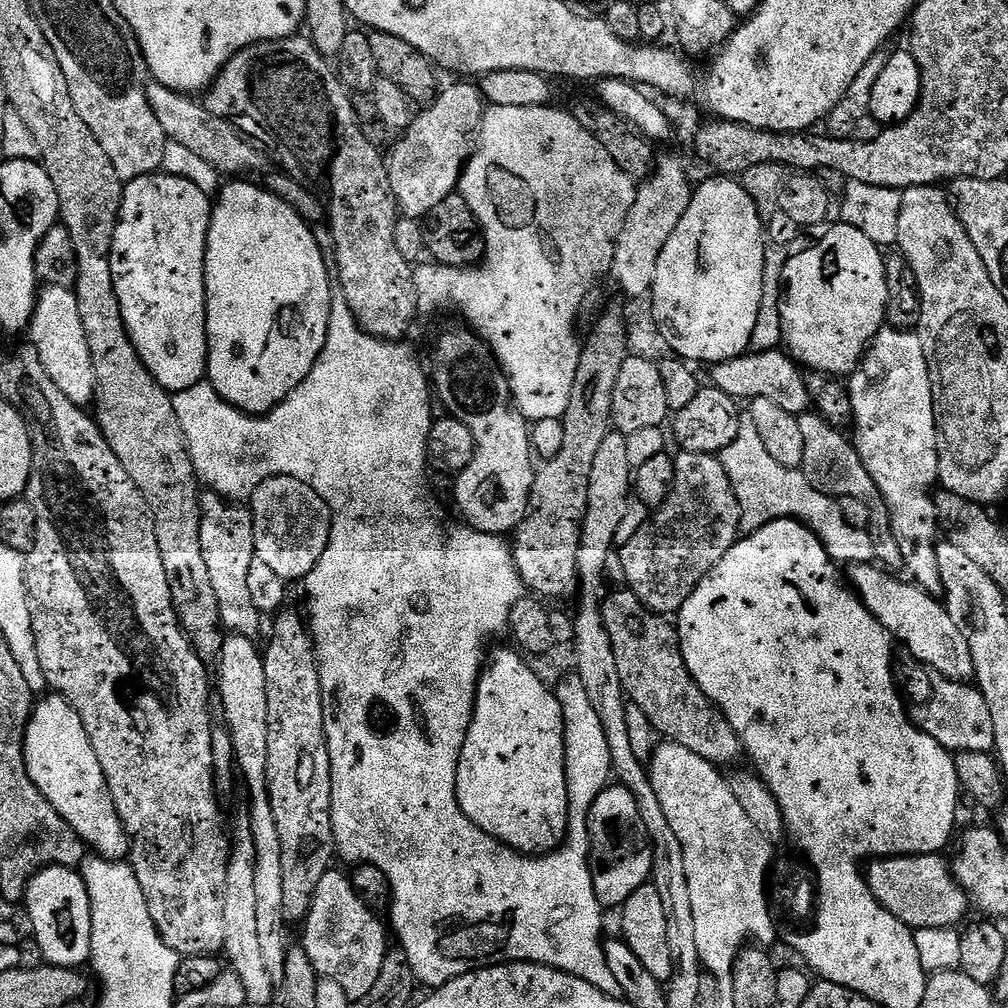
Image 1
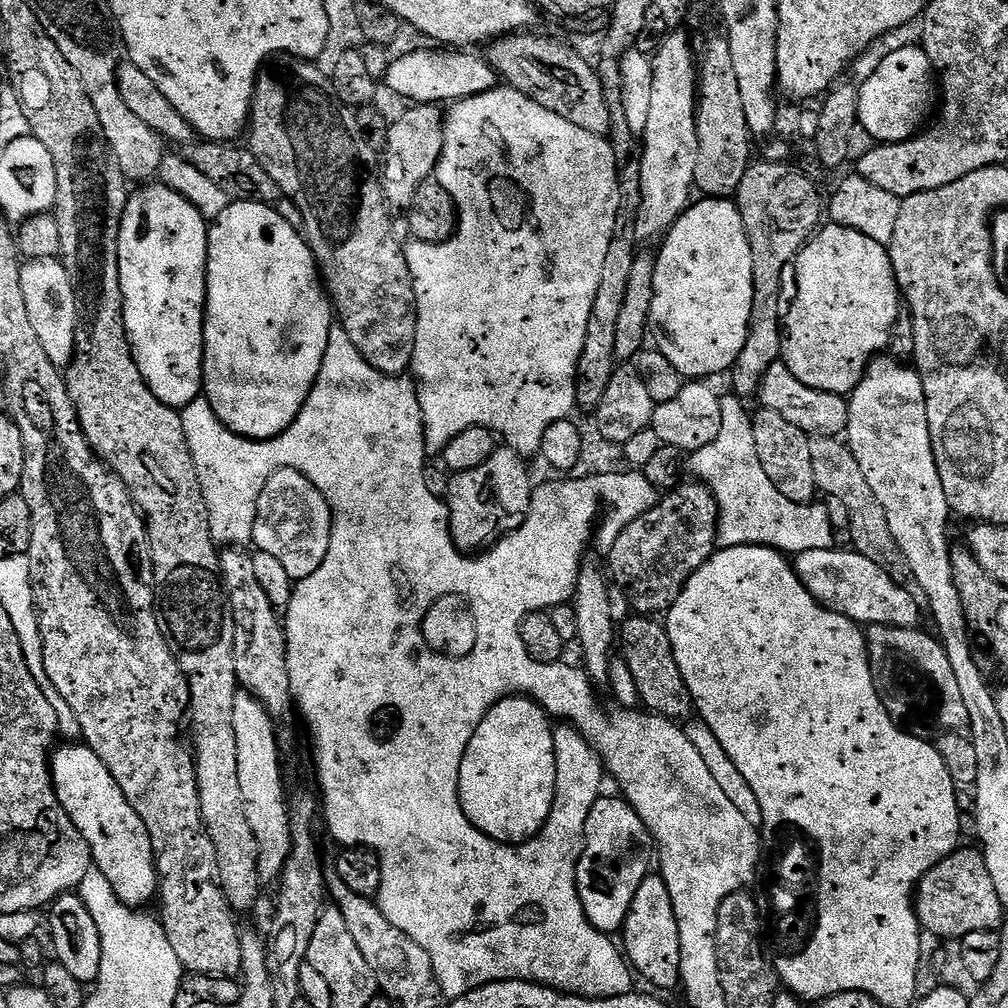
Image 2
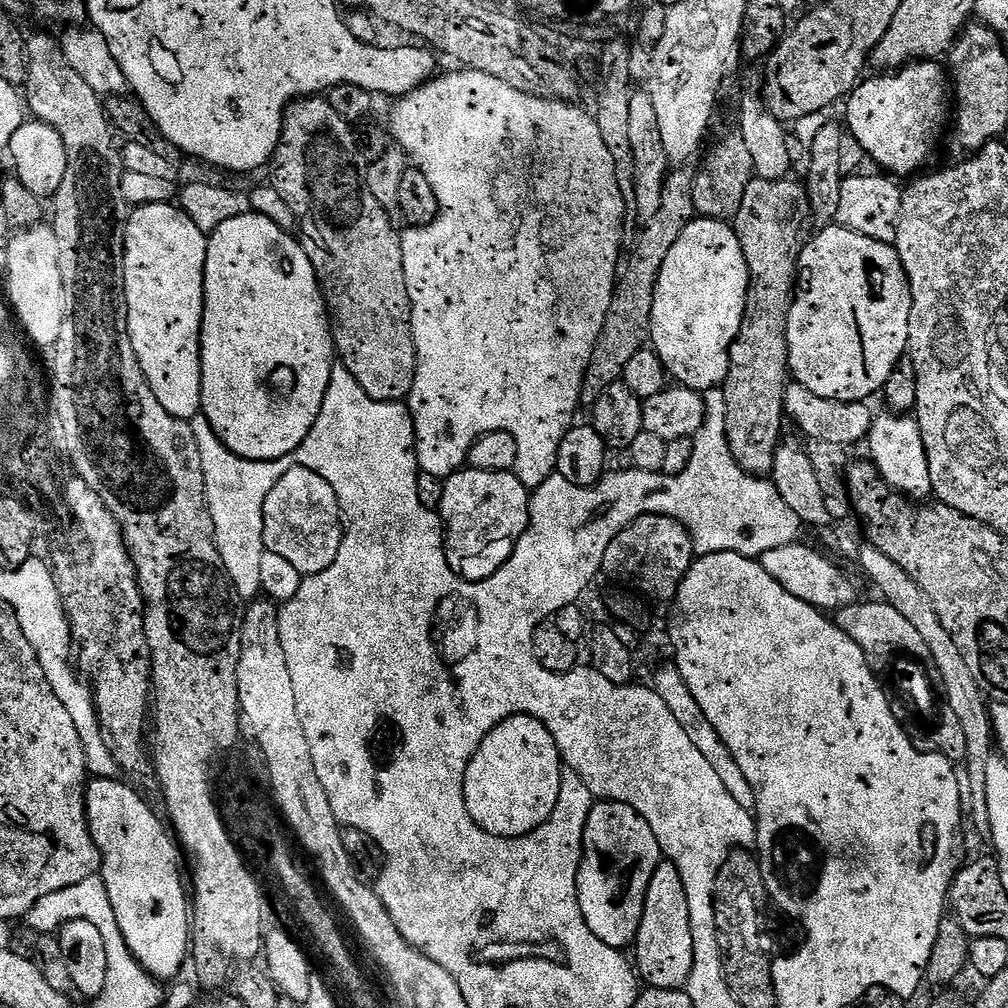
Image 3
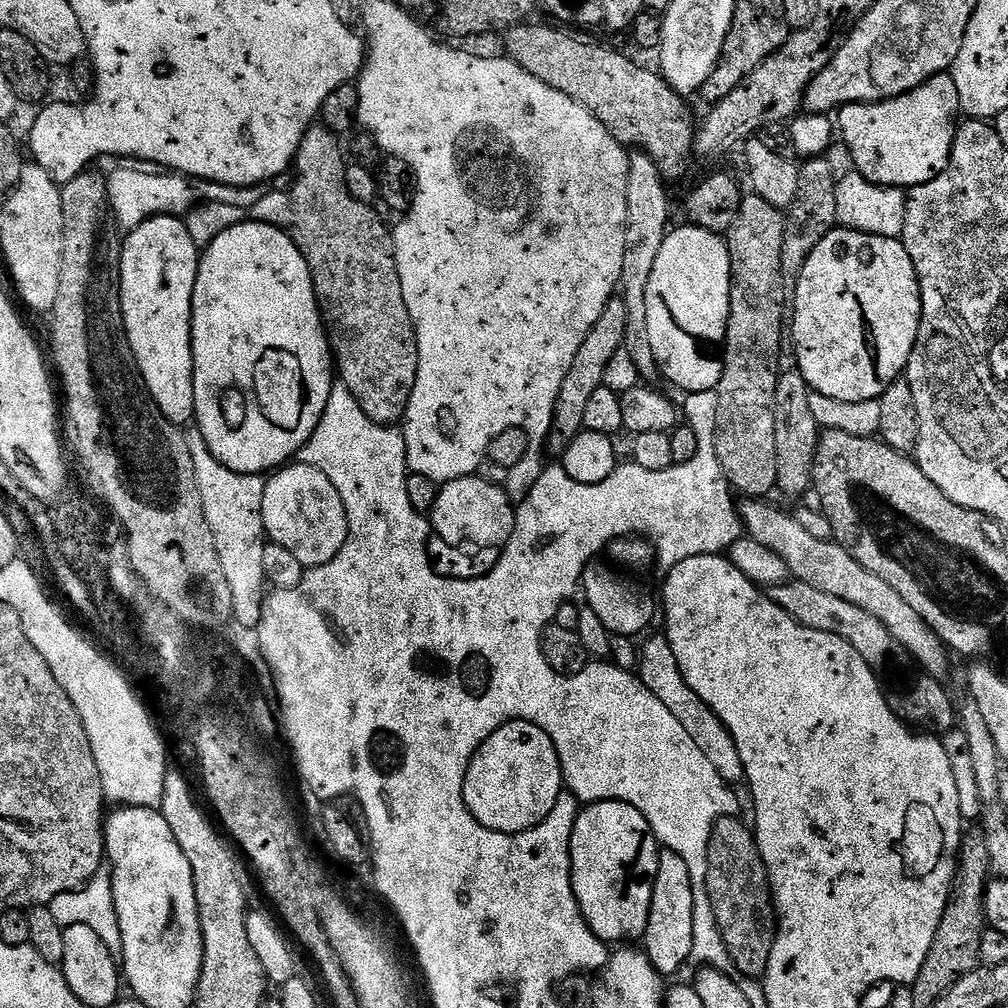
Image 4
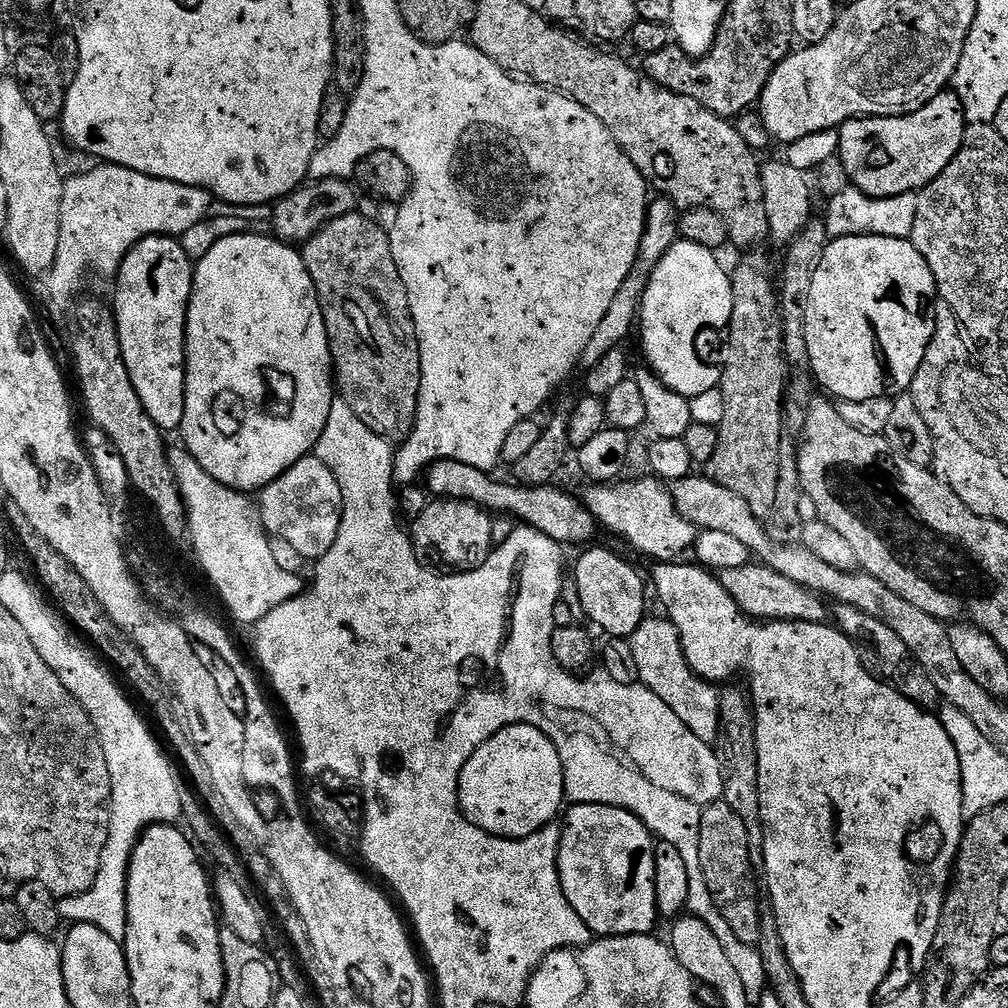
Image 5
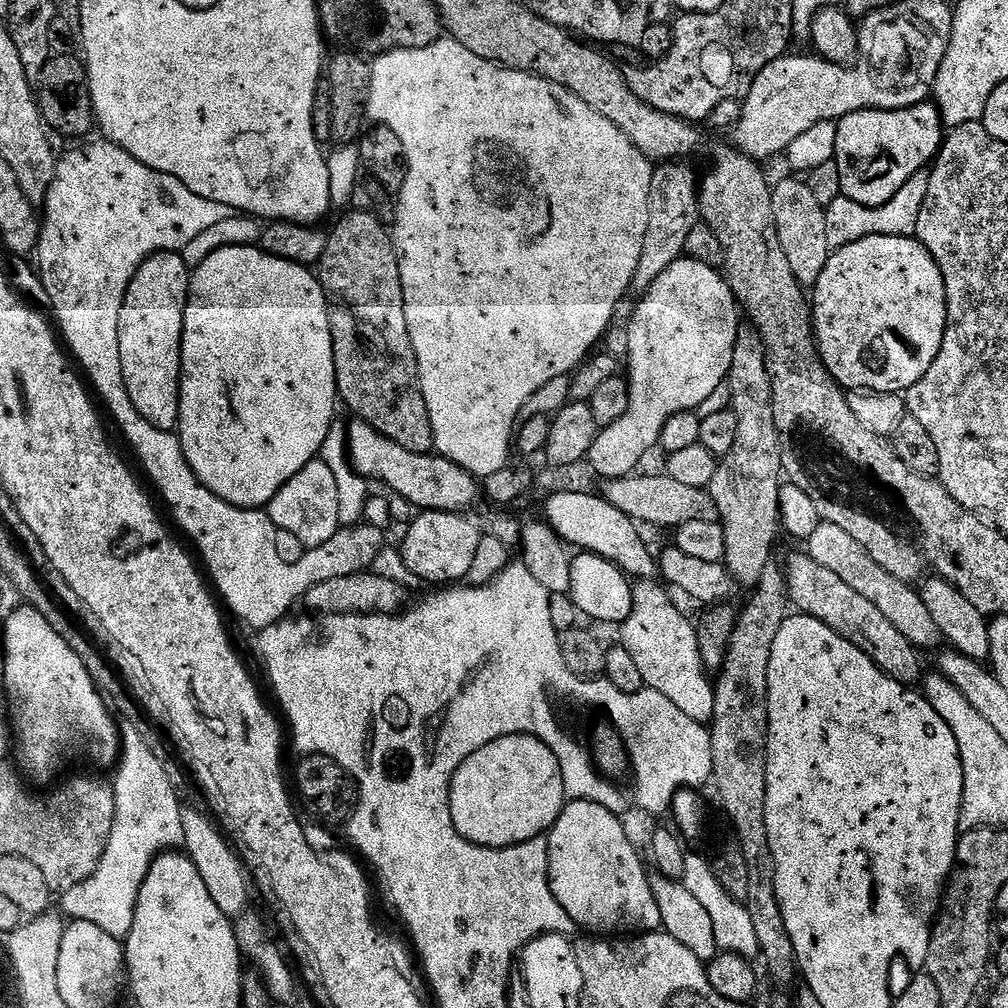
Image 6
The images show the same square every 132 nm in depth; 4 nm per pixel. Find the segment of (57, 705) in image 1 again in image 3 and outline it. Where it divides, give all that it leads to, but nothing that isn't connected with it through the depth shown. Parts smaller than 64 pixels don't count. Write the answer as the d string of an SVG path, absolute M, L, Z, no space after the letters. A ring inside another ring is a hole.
M96 778L87 785L84 797L84 806L88 810L88 828L92 832L92 841L98 849L99 859L102 861L102 875L106 894L110 894L110 906L114 906L114 918L118 922L118 930L122 930L122 938L126 938L126 946L130 946L132 956L151 975L160 982L171 982L180 973L180 967L190 956L190 900L186 895L186 884L180 881L180 868L176 865L177 845L170 835L169 829L160 825L160 820L156 817L156 812L131 788L128 784L123 784L120 778Z

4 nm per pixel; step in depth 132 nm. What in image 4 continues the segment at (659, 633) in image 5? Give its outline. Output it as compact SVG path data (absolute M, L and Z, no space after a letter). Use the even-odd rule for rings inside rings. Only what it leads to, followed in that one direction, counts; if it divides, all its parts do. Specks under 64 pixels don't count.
M667 635L651 636L647 637L649 640L639 649L638 679L640 683L646 690L650 690L650 694L654 694L654 698L658 698L658 702L662 702L662 706L666 706L666 710L670 710L670 714L674 714L674 718L678 718L686 734L694 738L698 750L702 750L702 754L710 758L714 770L718 770L718 774L729 786L743 785L745 783L744 767L742 758L732 741L732 735L728 733L724 723L709 710L706 702L702 702L702 698L698 698L698 694L694 694L694 690L686 686L682 678L682 670L678 670L678 658L674 658L674 650L670 646Z

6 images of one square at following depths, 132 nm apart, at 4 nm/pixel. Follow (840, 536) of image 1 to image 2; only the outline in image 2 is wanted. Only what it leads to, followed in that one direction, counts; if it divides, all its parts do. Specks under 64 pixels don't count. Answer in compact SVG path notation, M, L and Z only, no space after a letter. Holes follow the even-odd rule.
M735 394L720 396L722 406L722 430L718 430L718 438L710 442L710 446L702 446L690 456L690 472L697 481L705 484L712 491L720 507L720 525L716 538L720 548L734 546L766 546L776 548L785 554L797 554L808 550L826 550L837 547L838 531L830 522L830 514L824 502L799 504L779 492L777 486L770 482L770 477L762 470L754 442L753 413L744 409L745 401Z

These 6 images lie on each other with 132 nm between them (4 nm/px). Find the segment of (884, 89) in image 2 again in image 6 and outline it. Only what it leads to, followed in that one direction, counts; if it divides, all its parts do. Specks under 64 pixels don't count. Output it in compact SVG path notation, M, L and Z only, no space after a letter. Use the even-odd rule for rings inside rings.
M932 102L897 112L867 108L843 116L836 124L835 158L843 195L858 202L861 209L877 208L890 202L911 176L925 171L935 161L945 135L944 119Z

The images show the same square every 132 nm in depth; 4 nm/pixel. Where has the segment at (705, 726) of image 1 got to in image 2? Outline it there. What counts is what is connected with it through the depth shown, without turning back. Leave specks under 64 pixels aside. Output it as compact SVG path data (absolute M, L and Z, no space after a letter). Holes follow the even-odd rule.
M636 614L623 621L618 632L622 648L624 644L622 658L627 661L630 671L634 674L640 704L649 712L665 716L673 722L680 722L693 715L692 695L682 678L682 670L678 670L678 662L674 662L674 650L670 646L668 629L661 621L659 624L656 620L659 619Z

